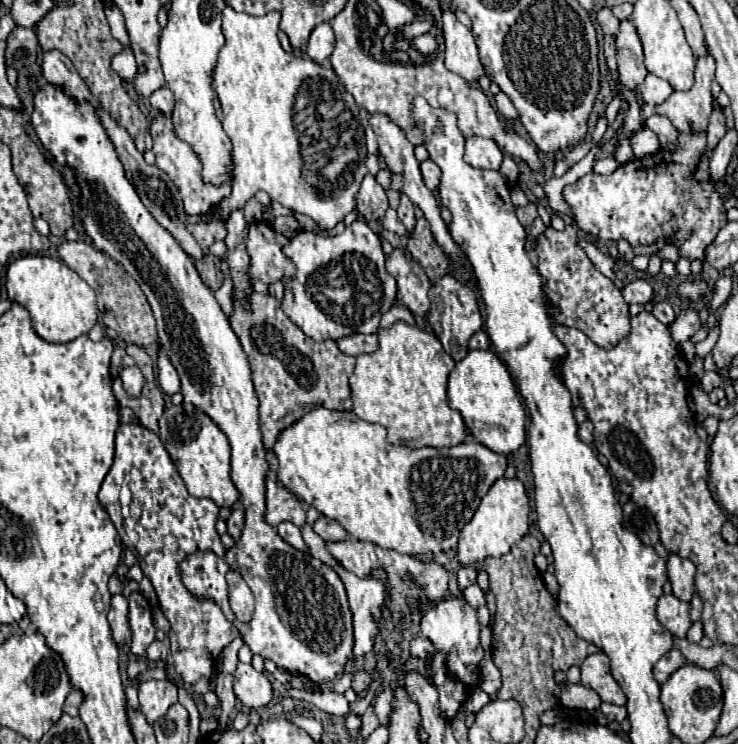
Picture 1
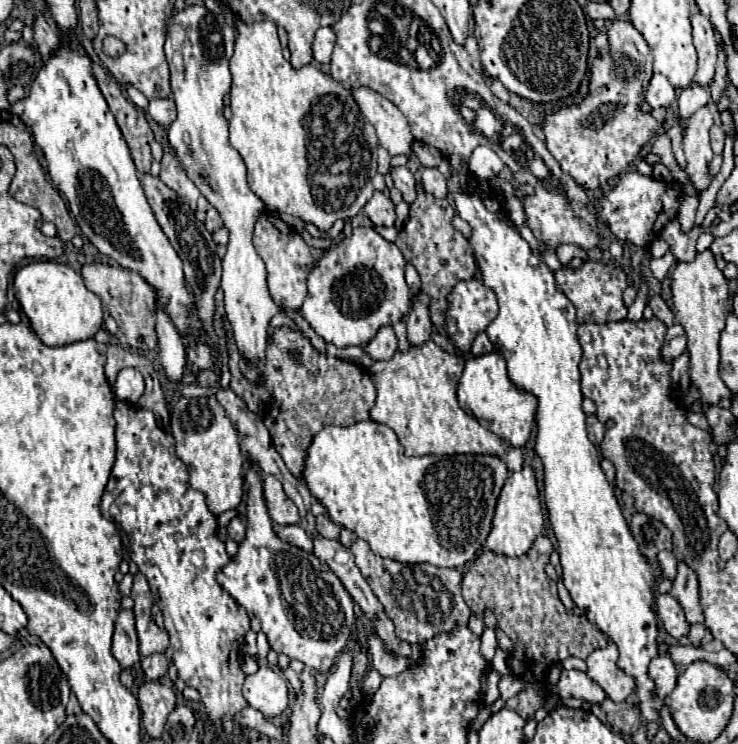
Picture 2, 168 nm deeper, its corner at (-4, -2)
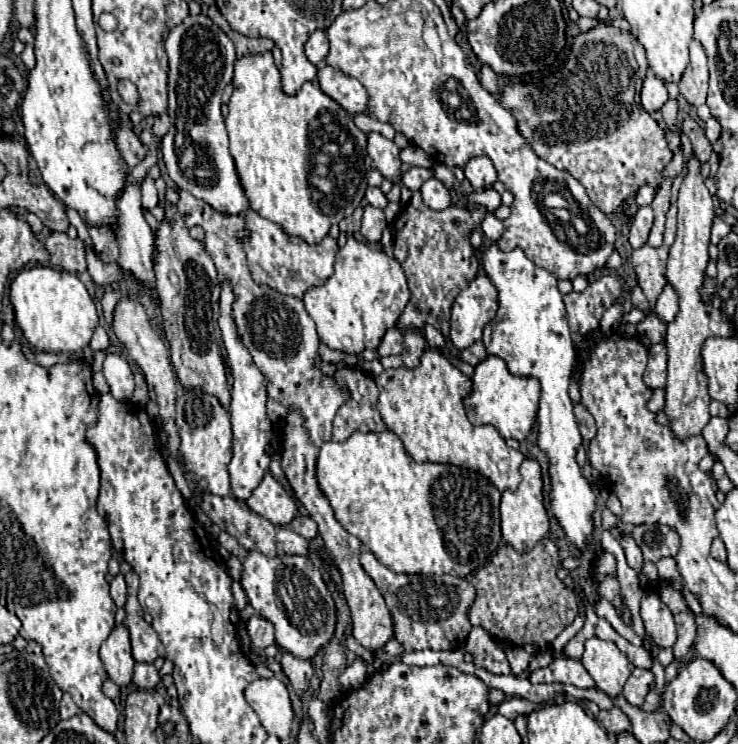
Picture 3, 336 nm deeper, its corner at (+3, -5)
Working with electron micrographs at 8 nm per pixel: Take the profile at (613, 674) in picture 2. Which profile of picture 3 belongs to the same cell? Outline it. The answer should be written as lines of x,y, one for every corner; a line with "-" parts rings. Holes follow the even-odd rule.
589,638
585,642
581,664
595,680
595,686
603,690
609,698
617,698
621,694
633,668
627,656
619,652
619,648
613,642
601,638

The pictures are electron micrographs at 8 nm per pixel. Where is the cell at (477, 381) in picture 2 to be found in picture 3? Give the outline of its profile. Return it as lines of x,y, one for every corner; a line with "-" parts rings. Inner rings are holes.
487,356
483,362
479,362
475,366
475,372
471,376
471,392
463,398
463,406
467,410
467,416
473,424
491,424
499,430
499,434
507,440
513,438
517,442
523,442
527,438
527,434
531,432
533,424
535,424
535,414
537,414
537,404
539,404
539,382
535,378
521,378
521,376
513,376
509,374
505,362
497,356

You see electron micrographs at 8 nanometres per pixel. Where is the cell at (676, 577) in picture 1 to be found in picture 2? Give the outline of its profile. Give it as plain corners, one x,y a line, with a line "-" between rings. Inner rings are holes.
678,563
678,575
672,581
670,595
674,599
678,599
678,603
682,605
682,609
686,613
686,621
690,625
704,623
702,605
698,599
698,577
686,563

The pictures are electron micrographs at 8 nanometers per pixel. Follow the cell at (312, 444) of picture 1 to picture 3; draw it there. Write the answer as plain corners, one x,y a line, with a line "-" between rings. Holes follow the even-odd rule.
389,430
385,432
353,432
345,442
323,442
319,448
319,456
317,456
317,482
321,492
327,496
337,522
353,536
357,536
361,540
361,544
373,552
373,556
387,566
393,572
403,572
403,574
451,574
451,576
459,576
465,578
467,574
475,572
479,566
483,566
483,562
487,562
487,554
491,558
491,554
499,548
501,544
501,530
499,530
499,500
501,500
501,492
479,472
469,470
469,468
461,468
461,466
453,466
453,464
433,464
433,462
423,462
417,464
411,456
405,454
403,450
403,442

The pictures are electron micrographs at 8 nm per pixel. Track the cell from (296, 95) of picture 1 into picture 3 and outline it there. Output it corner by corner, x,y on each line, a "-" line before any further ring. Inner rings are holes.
271,52
237,58
233,88
225,124
231,140
229,150
251,208
259,216
281,224
287,234
303,238
307,244
321,242
329,234
329,228
339,224
345,216
351,216
365,196
371,172
367,134
355,126
351,114
347,114
313,82
305,82
295,96
285,94

